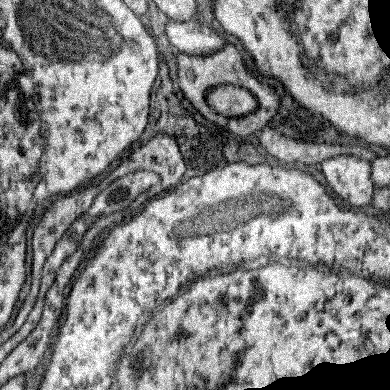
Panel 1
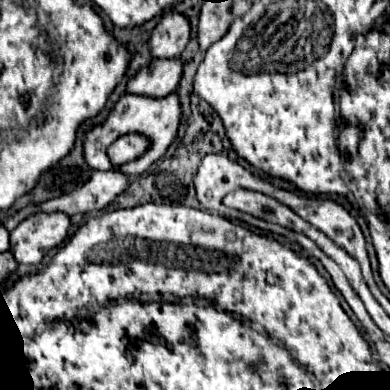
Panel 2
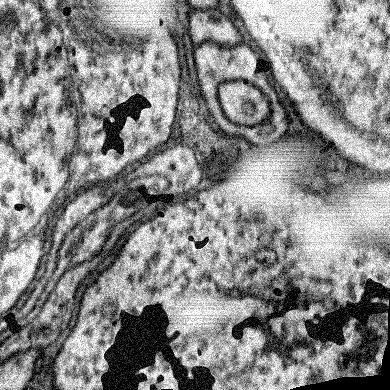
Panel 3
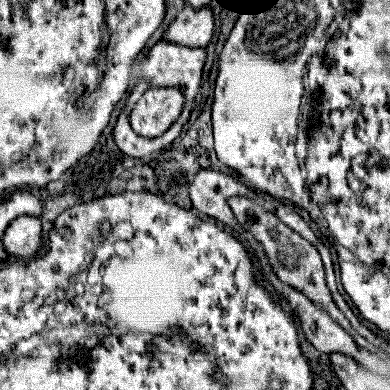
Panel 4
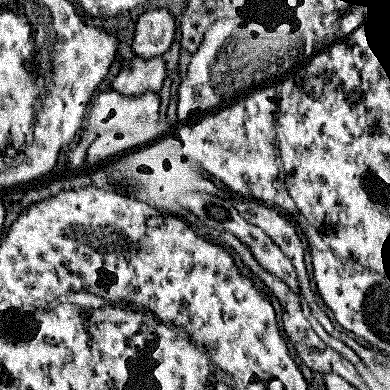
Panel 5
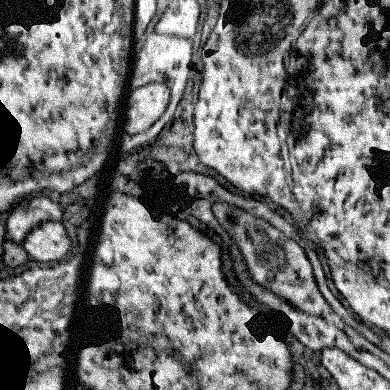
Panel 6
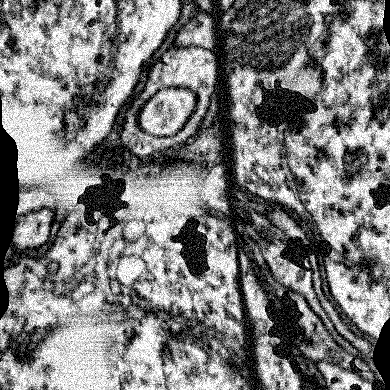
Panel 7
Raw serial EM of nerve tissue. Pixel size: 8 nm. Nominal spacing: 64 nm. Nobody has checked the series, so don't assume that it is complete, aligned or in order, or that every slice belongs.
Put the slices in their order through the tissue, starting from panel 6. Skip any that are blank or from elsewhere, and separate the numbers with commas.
6, 4, 7, 3, 5, 1, 2

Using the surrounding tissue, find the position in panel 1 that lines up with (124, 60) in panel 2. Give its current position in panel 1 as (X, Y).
(229, 18)

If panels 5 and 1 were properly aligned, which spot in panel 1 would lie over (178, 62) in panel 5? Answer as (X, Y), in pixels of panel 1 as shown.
(145, 18)

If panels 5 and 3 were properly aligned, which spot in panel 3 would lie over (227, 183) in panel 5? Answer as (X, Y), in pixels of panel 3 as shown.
(124, 165)

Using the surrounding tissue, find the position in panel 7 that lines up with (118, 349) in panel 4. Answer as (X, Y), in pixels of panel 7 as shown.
(131, 347)

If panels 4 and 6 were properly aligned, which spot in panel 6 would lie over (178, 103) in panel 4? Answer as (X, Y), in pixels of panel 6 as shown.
(159, 101)

